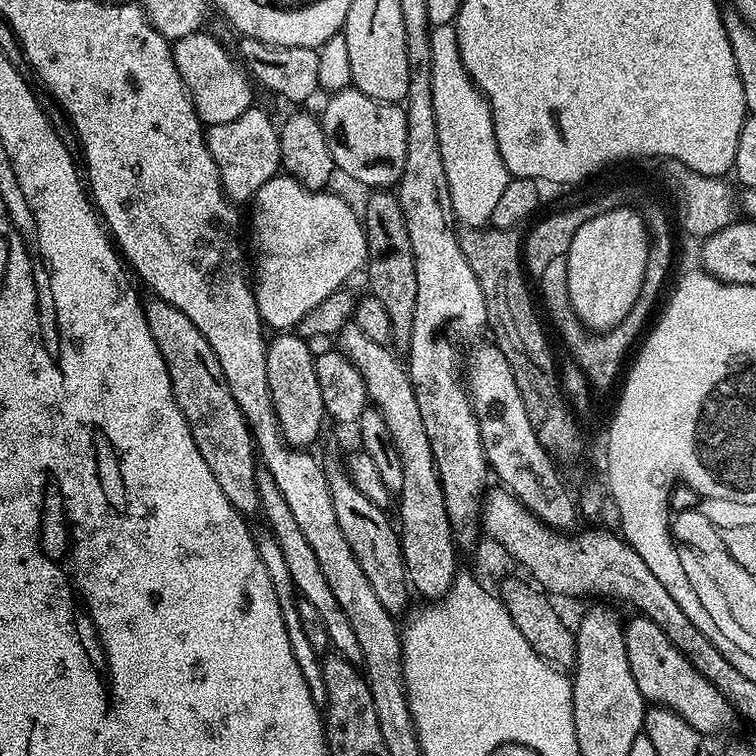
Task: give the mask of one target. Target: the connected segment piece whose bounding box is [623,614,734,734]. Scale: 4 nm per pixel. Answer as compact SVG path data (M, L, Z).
M633 615L633 620L623 625L626 642L626 658L630 662L630 670L634 674L634 682L638 682L638 690L645 701L656 706L671 708L694 730L701 734L720 732L728 728L734 719L732 704L717 688L694 666L675 646L658 630L658 626L646 615Z

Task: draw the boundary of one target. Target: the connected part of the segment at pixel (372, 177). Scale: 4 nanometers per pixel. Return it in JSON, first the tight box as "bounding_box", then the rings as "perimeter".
{"bounding_box":[318,86,407,190],"perimeter":[[[351,86],[343,88],[341,92],[331,93],[327,99],[328,105],[325,106],[324,113],[319,113],[318,119],[337,169],[341,173],[344,171],[350,179],[365,184],[368,190],[388,190],[399,185],[400,175],[404,173],[404,167],[406,166],[407,111],[400,104],[378,102]]]}

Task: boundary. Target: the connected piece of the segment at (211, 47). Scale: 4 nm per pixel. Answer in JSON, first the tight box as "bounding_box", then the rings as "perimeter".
{"bounding_box":[172,30,253,126],"perimeter":[[[201,30],[172,44],[172,56],[176,60],[176,69],[188,87],[192,105],[201,124],[211,126],[234,122],[247,108],[253,107],[252,88],[245,69],[215,40]]]}

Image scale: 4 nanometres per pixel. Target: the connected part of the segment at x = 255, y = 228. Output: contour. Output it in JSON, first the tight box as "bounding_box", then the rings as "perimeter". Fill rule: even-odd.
{"bounding_box":[250,174,368,330],"perimeter":[[[277,174],[256,191],[250,201],[252,207],[252,252],[256,255],[254,291],[258,314],[272,330],[292,330],[330,294],[341,291],[356,271],[365,267],[368,259],[368,242],[361,217],[332,190],[311,192],[303,188],[293,176]]]}

